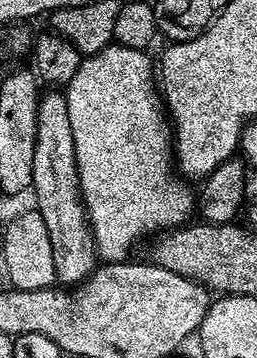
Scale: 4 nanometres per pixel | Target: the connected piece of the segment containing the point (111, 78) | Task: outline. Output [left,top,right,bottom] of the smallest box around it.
[64,46,196,263]

